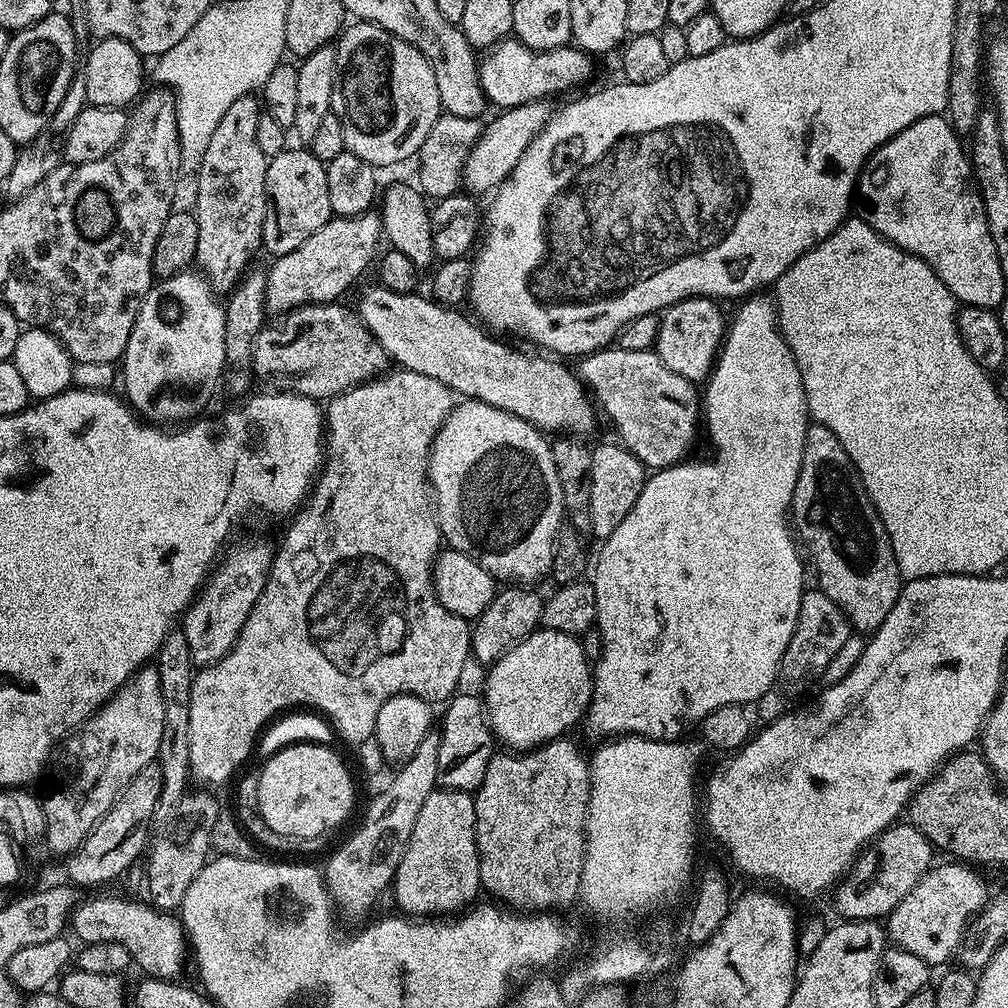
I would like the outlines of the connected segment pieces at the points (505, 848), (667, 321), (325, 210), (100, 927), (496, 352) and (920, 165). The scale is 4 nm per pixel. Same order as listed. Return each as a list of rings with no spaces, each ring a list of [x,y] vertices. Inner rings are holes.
[[[557,738],[550,740],[546,744],[541,744],[531,750],[503,750],[497,751],[493,755],[492,761],[486,766],[486,778],[482,778],[482,786],[477,788],[474,793],[476,801],[476,845],[478,846],[478,858],[480,859],[480,886],[486,893],[489,892],[489,897],[495,898],[497,901],[503,902],[505,905],[511,906],[513,909],[519,910],[524,914],[548,914],[553,910],[560,910],[556,908],[568,908],[573,903],[577,903],[580,894],[580,875],[582,874],[582,862],[584,861],[584,823],[588,817],[588,803],[590,802],[590,774],[588,773],[588,766],[590,763],[589,757],[584,757],[584,752],[569,738]]]
[[[689,296],[663,309],[654,351],[666,366],[670,366],[670,370],[674,370],[674,374],[682,374],[682,378],[693,382],[707,381],[720,354],[726,331],[726,316],[724,320],[719,306],[715,299]]]
[[[289,147],[271,157],[266,170],[264,187],[264,221],[262,222],[263,251],[275,258],[298,250],[310,234],[318,234],[326,222],[333,219],[330,190],[326,190],[326,164],[311,152]]]
[[[120,896],[81,899],[71,912],[70,932],[72,928],[73,934],[84,946],[106,942],[118,942],[126,946],[132,964],[140,967],[145,977],[157,980],[179,977],[179,972],[184,968],[184,959],[190,956],[190,944],[183,923],[173,913],[162,912],[159,908],[153,908],[151,903],[141,900],[123,900]]]
[[[373,286],[366,289],[360,296],[360,308],[358,307],[360,321],[379,342],[384,353],[395,363],[396,360],[400,363],[397,365],[401,369],[421,372],[430,378],[438,378],[438,382],[452,389],[453,393],[469,400],[481,400],[490,406],[501,408],[502,411],[527,420],[528,423],[548,434],[551,432],[556,432],[552,434],[580,434],[576,432],[588,432],[595,426],[598,412],[594,407],[594,401],[579,375],[573,369],[571,372],[564,365],[567,363],[549,358],[547,355],[544,355],[545,357],[527,356],[526,353],[503,344],[500,341],[503,339],[489,334],[475,319],[467,320],[455,307],[438,304],[427,295],[424,295],[425,297],[420,295],[410,292],[398,294]]]
[[[943,115],[923,116],[918,122],[906,126],[894,138],[887,140],[881,148],[876,148],[874,154],[865,162],[864,168],[860,172],[860,177],[856,180],[856,190],[854,193],[854,204],[860,212],[859,219],[865,220],[880,236],[884,236],[891,244],[897,244],[903,252],[908,252],[912,256],[922,258],[942,278],[942,282],[950,290],[950,294],[955,296],[961,305],[969,308],[991,308],[996,310],[1006,299],[1006,281],[1002,278],[1002,266],[998,262],[998,250],[994,250],[994,238],[990,238],[990,226],[986,222],[986,210],[980,197],[980,189],[976,186],[976,181],[972,175],[972,166],[969,153],[960,145],[961,137],[953,130],[951,123]]]

